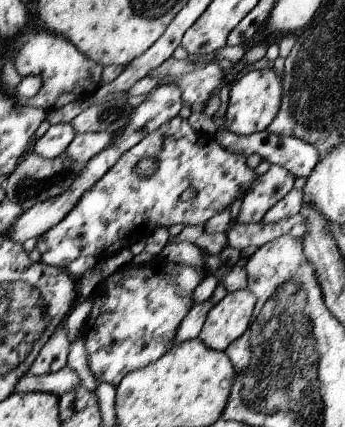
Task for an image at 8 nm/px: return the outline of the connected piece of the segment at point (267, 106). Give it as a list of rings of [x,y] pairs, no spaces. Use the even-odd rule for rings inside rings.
[[[271,68],[254,69],[240,78],[234,78],[230,85],[223,127],[232,134],[238,134],[238,136],[266,132],[267,128],[274,122],[276,115],[279,114],[280,105],[283,103],[282,78]]]

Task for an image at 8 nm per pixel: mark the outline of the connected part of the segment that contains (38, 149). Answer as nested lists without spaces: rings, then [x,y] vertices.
[[[72,123],[50,125],[47,132],[35,142],[31,152],[47,159],[56,158],[66,152],[76,135]]]

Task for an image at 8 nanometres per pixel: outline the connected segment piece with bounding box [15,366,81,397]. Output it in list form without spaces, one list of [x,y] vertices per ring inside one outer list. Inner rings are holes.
[[[66,366],[50,375],[36,376],[28,372],[16,384],[15,392],[24,394],[26,392],[52,393],[59,397],[66,392],[70,392],[70,390],[74,390],[80,384],[81,380],[78,374],[70,366]]]

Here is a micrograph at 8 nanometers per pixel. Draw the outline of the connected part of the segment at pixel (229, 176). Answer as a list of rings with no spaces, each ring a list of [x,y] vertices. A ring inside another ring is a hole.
[[[177,115],[120,156],[115,166],[84,192],[62,222],[39,236],[35,247],[40,252],[39,261],[68,269],[68,264],[80,256],[92,255],[98,261],[105,260],[128,249],[133,242],[146,240],[154,228],[206,224],[250,190],[257,175],[246,166],[246,158],[224,150],[215,136],[196,132],[188,119]],[[142,158],[158,160],[158,168],[148,178],[136,174],[136,164]],[[188,188],[195,189],[195,195],[184,201],[182,192]]]

